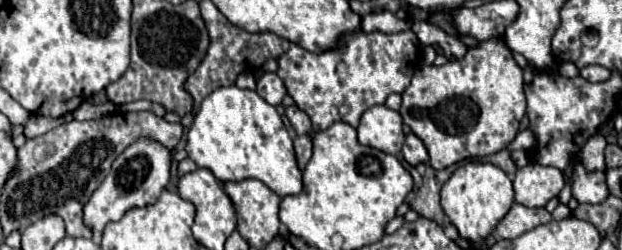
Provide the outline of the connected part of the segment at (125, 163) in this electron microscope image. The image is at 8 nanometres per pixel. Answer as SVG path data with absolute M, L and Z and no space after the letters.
M137 138L115 158L111 172L85 204L85 224L91 226L93 232L103 232L107 222L119 220L129 208L149 206L157 202L159 194L169 184L169 176L171 176L171 150L167 150L161 142L155 142L153 138Z

